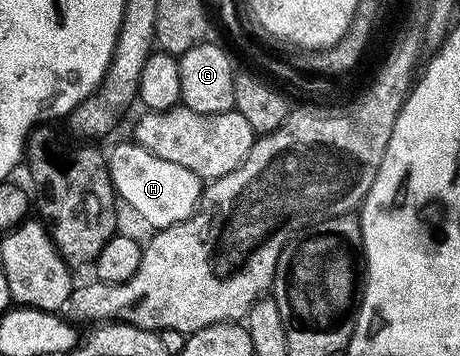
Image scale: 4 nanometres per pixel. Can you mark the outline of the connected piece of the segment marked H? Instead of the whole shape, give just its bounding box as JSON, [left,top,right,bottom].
[109,144,204,231]

